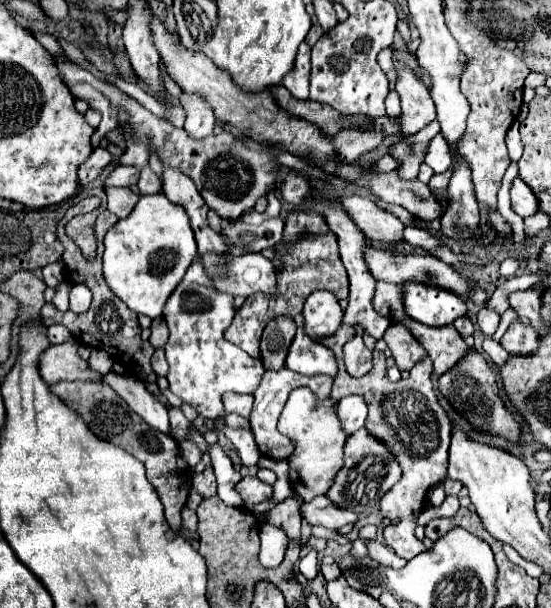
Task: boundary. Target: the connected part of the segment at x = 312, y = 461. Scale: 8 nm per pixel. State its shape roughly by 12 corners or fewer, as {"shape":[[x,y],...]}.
{"shape":[[290,393],[278,431],[296,443],[292,489],[324,495],[342,467],[336,403]]}

